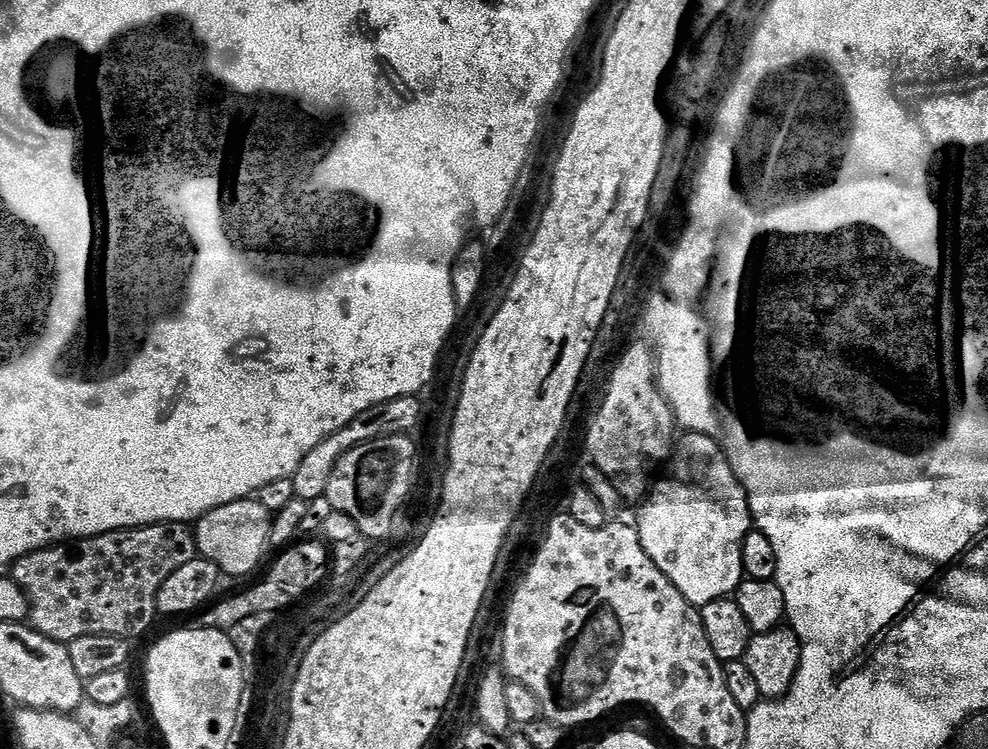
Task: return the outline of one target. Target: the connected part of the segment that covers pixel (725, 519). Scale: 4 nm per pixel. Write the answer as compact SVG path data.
M708 446L700 452L701 460L692 468L692 481L657 479L651 485L639 505L640 517L634 520L634 527L646 554L670 578L670 582L690 603L703 606L731 597L741 580L745 579L742 566L742 542L748 532L753 531L754 517L748 508L748 495L740 485L731 468L721 459L719 447Z

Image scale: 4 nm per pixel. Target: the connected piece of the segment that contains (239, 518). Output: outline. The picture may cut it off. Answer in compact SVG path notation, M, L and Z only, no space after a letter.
M255 498L235 500L229 504L218 506L195 521L197 553L203 559L214 562L214 566L218 566L225 577L248 576L259 566L260 559L264 556L264 550L268 548L268 534L272 529L272 517L273 513L268 512L266 506L259 504Z

